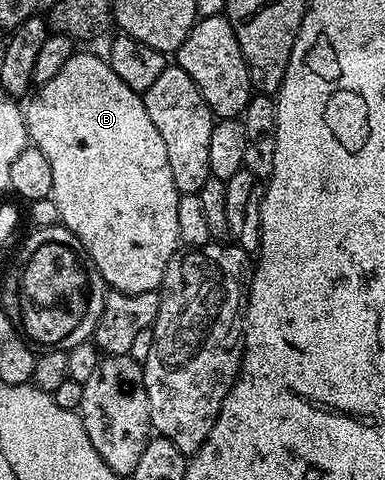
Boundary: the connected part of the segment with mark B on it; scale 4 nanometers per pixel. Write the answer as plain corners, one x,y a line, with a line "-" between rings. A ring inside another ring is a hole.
76,52
71,55
69,60
65,60
65,68
61,68
61,72
57,72
57,76
53,76
53,80
42,83
42,85
30,95
30,98
31,103
29,103
28,106
25,106
27,137
33,145
38,148
38,150
45,152
45,160
49,160
49,168
53,168
53,188
51,189
51,197
54,198
55,203
57,204
60,223
66,226
68,230
74,232
77,236
77,240
81,240
81,244
87,250
87,257
90,258
91,265
101,272
104,283
106,283
110,289
119,290
123,294
149,294
158,291
163,285
165,268
169,264
169,260
175,253
177,253
181,246
181,243
179,243
179,201
181,201
181,195
179,189
173,184
173,171
169,168
169,155
165,152
165,140
161,140
161,132
157,132
157,128
153,128
153,120
149,120
149,112
145,112
145,104
143,103
142,97
136,94
133,88
129,88
129,84
125,84
121,80
121,76
117,76
117,72
113,72
113,68
106,60
100,57
100,55
98,58
95,54
82,54
82,52

